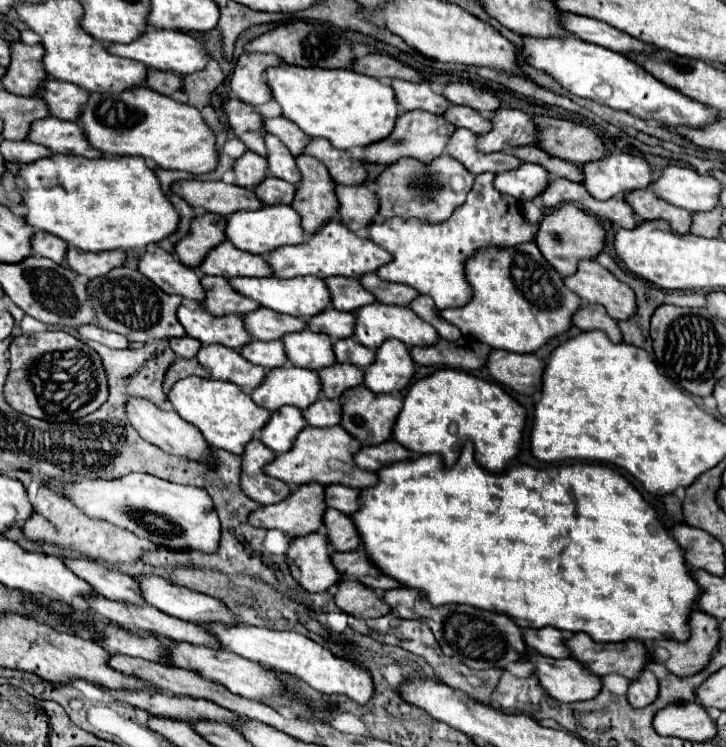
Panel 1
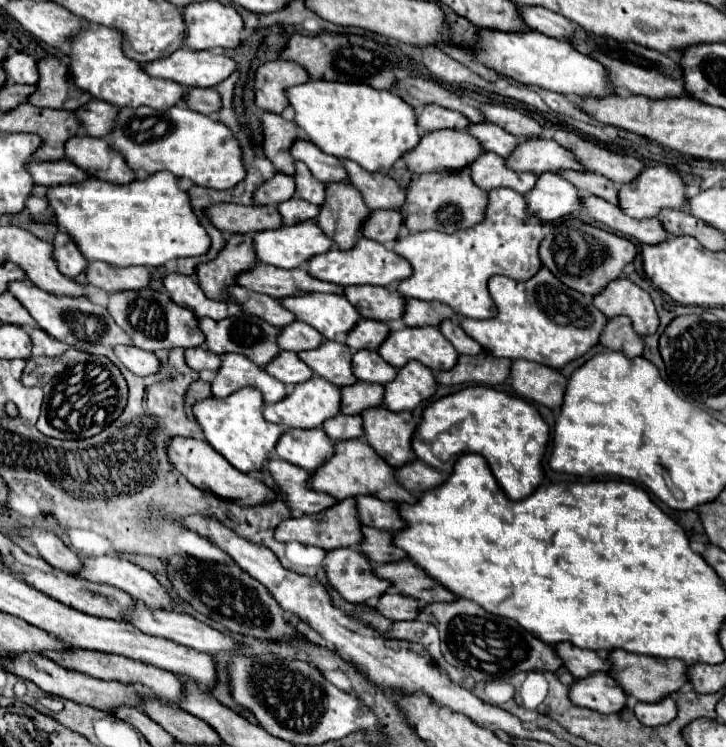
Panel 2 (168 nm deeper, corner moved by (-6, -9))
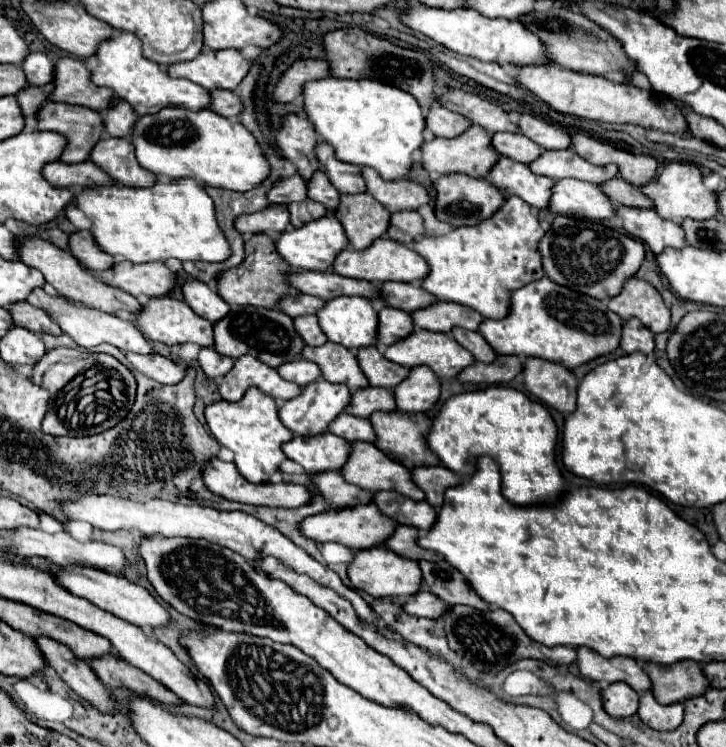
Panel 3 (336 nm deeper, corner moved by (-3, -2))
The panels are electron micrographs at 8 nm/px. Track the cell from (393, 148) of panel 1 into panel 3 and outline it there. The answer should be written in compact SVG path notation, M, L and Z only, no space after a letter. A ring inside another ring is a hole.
M471 124L469 130L461 134L461 138L433 138L429 142L423 142L421 146L421 164L433 178L453 172L469 174L473 178L485 178L497 158L499 156L491 144L491 134L487 130L481 130L481 126L477 124Z

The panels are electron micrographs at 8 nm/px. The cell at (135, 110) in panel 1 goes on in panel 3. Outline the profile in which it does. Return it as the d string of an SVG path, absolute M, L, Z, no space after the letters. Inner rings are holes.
M167 106L159 114L137 116L129 140L135 146L137 162L165 180L193 178L201 186L217 186L247 192L269 174L269 164L253 138L235 118L225 118L213 110L185 110Z

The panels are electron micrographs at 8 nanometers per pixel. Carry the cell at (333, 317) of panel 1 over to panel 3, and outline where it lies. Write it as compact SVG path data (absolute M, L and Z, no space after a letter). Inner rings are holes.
M383 306L379 310L379 326L377 326L377 344L391 346L393 342L405 338L413 332L413 320L407 312Z

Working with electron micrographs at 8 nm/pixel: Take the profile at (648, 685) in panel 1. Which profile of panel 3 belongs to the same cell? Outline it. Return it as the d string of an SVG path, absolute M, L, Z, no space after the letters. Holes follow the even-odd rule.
M643 692L639 696L637 714L647 726L655 730L675 730L683 720L683 704L675 702L675 704L663 706L653 698L651 692Z

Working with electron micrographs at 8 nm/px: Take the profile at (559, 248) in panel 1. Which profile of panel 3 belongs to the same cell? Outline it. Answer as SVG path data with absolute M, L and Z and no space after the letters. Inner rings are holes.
M557 216L551 230L541 238L539 252L543 270L553 282L597 300L605 300L619 294L623 282L635 276L645 258L645 244L593 220Z

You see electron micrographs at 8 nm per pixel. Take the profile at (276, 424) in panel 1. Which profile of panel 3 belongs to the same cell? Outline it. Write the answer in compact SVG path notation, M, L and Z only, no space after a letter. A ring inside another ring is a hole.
M331 432L319 434L317 438L309 436L293 436L293 440L285 442L283 452L289 460L301 464L307 474L339 470L349 456L351 444Z

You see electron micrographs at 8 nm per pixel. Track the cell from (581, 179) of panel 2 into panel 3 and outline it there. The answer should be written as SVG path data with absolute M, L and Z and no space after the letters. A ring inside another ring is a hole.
M621 176L611 178L605 186L599 186L601 192L605 196L609 196L609 200L613 200L615 204L623 204L623 206L633 206L633 208L651 208L651 200L645 198L633 184L625 182Z

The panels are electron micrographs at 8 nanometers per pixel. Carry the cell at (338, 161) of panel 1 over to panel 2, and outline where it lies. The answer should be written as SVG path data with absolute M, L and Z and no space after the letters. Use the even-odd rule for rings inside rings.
M344 159L344 167L348 169L350 183L362 193L366 205L372 211L378 209L400 209L406 201L406 191L388 175L368 173L354 161Z

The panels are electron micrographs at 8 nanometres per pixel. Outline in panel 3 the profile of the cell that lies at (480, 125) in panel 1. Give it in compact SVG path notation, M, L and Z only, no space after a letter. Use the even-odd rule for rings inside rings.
M497 132L497 134L493 134L491 142L501 156L509 156L523 164L529 164L543 152L529 138L525 138L523 134L513 134L513 132Z

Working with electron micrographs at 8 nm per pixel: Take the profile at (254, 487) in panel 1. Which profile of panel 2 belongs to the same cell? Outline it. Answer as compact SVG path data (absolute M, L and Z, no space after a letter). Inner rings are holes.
M272 459L268 463L268 471L280 485L288 507L294 511L300 511L304 515L314 515L314 513L322 513L328 507L338 503L338 499L334 499L332 495L314 491L308 485L308 479L312 473L306 469L300 469L282 459Z

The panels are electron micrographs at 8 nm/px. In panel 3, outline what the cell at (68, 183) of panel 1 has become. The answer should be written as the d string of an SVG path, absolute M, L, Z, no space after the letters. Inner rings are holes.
M179 178L179 180L157 180L153 186L147 188L131 188L131 186L97 186L97 188L85 188L75 196L75 202L79 210L85 212L85 216L91 220L91 234L109 256L115 260L129 260L135 264L141 262L153 262L153 260L203 260L203 262L223 262L229 254L229 242L225 240L223 232L217 226L213 200L207 196L205 188L201 188L191 178Z

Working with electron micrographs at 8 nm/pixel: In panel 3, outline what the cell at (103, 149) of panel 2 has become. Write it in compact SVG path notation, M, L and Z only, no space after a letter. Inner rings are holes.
M103 138L89 156L105 174L125 186L151 186L155 174L141 168L135 160L135 148L127 138Z

